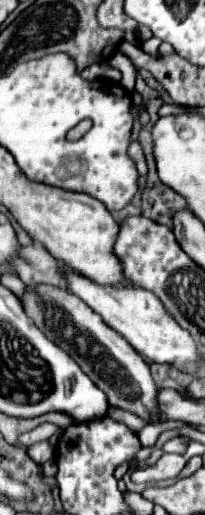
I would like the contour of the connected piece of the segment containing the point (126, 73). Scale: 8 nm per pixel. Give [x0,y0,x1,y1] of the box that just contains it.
[108,50,136,92]

